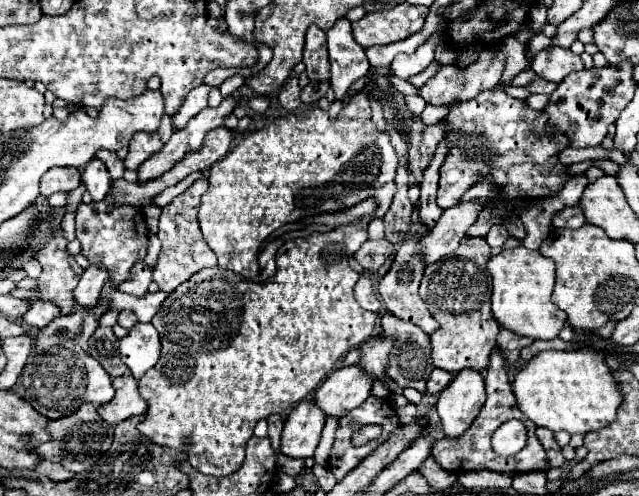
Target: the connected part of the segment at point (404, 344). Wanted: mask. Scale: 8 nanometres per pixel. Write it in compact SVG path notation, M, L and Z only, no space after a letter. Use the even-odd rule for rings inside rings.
M385 314L381 326L387 336L397 336L397 344L389 356L391 364L387 374L399 388L415 388L425 394L425 382L435 368L431 362L429 336L419 326L403 322L393 314Z

